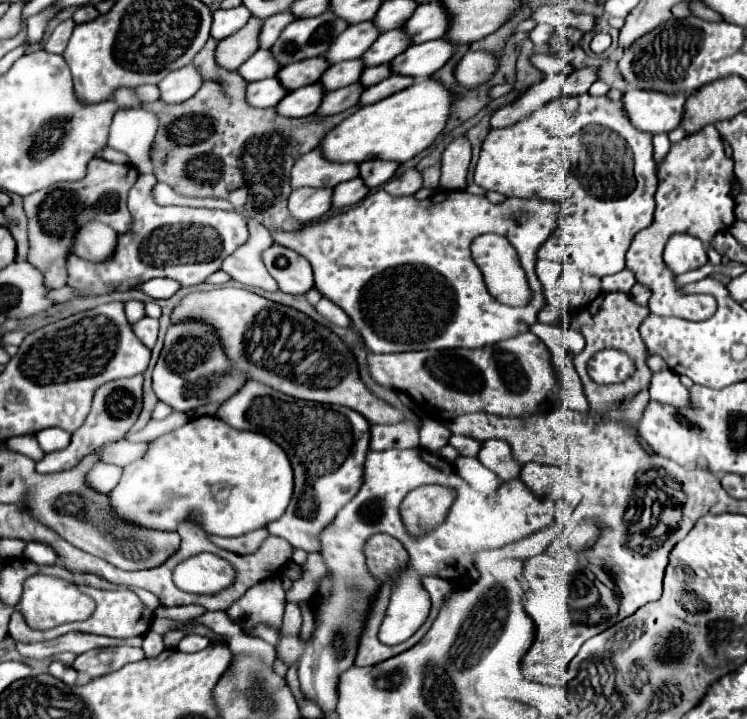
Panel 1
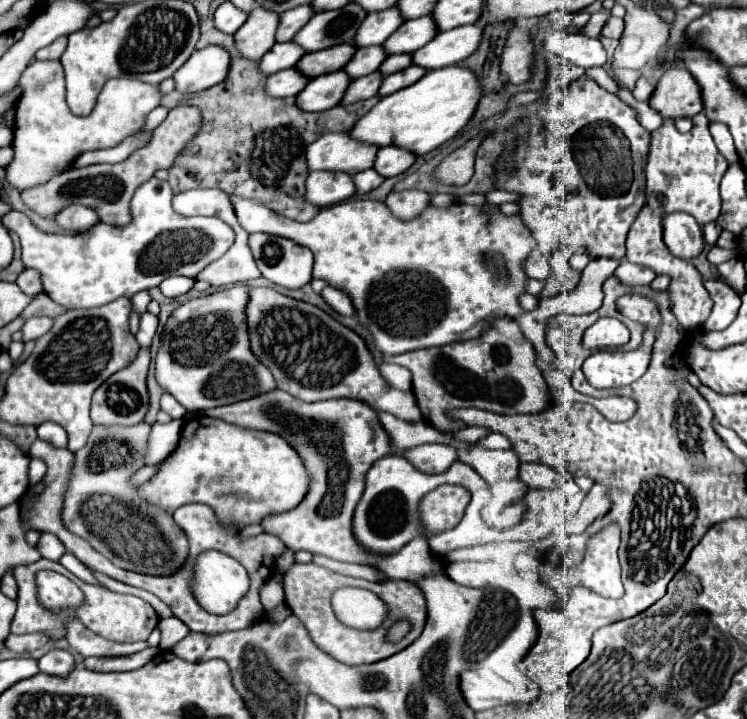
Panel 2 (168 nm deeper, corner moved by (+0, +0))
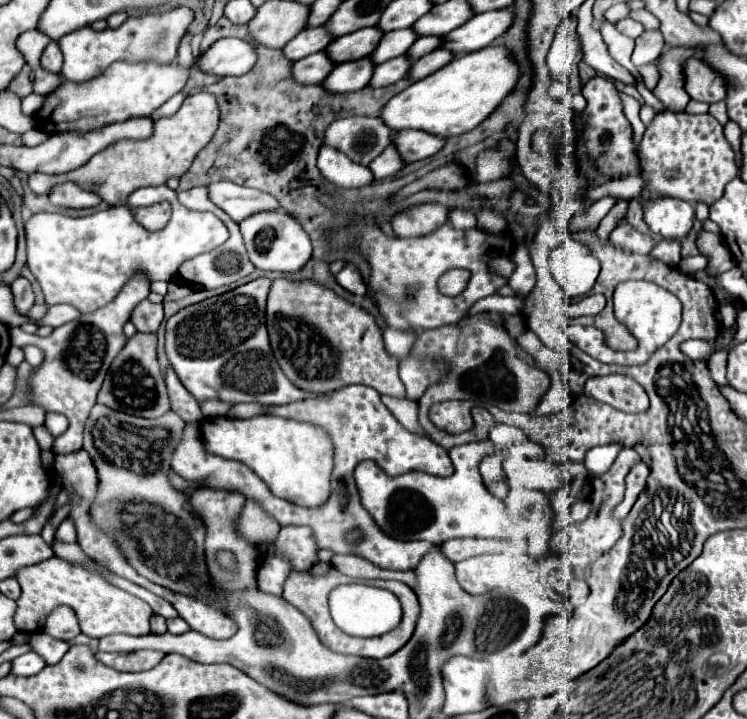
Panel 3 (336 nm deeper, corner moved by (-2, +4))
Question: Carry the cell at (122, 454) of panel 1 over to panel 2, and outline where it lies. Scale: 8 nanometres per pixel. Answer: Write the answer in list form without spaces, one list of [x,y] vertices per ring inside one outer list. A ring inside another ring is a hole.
[[[170,421],[166,425],[154,423],[154,431],[150,433],[150,443],[148,443],[148,451],[146,451],[148,465],[162,463],[164,457],[170,455],[174,445],[178,445],[182,425],[184,425],[184,421]]]

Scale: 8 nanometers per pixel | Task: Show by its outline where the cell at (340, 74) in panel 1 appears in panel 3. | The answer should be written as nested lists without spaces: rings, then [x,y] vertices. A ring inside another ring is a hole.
[[[400,29],[400,31],[392,31],[392,33],[384,33],[382,41],[378,43],[378,47],[372,51],[370,61],[374,65],[380,65],[388,59],[400,57],[408,51],[408,47],[416,41],[416,33],[412,29]]]

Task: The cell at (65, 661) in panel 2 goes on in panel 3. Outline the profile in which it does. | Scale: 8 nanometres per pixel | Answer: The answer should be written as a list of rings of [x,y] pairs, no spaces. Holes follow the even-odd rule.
[[[32,633],[30,645],[32,645],[32,651],[36,651],[46,661],[46,665],[56,665],[70,649],[66,641],[46,637],[46,633]]]

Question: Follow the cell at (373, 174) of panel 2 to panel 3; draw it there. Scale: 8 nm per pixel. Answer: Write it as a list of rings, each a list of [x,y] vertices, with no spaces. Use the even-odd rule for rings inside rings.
[[[394,145],[386,147],[386,151],[382,155],[378,155],[370,165],[368,169],[374,173],[374,179],[386,179],[390,175],[394,175],[396,171],[400,171],[404,167],[402,159],[398,157]]]

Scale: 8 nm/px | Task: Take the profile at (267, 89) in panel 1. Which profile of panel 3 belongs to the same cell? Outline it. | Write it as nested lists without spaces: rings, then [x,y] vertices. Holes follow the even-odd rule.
[[[318,51],[292,63],[292,79],[298,85],[318,85],[332,69],[334,63],[328,59],[328,55],[324,51]]]

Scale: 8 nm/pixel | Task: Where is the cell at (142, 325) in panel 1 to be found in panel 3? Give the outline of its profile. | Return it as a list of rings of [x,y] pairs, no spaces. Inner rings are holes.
[[[144,299],[140,305],[136,305],[136,309],[132,311],[132,323],[140,333],[156,333],[160,323],[164,319],[164,311],[162,305],[154,305],[148,299]]]

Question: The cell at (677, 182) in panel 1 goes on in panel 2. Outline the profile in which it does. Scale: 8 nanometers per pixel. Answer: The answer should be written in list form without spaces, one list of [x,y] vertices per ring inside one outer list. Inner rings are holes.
[[[698,113],[692,119],[692,123],[694,125],[688,133],[680,133],[674,127],[674,119],[664,119],[664,123],[656,131],[650,133],[650,149],[648,149],[648,165],[646,165],[646,203],[628,233],[628,255],[626,255],[630,263],[640,263],[640,265],[654,269],[658,275],[666,273],[672,277],[672,283],[668,287],[672,313],[676,315],[676,319],[682,323],[682,327],[688,333],[694,333],[696,329],[700,329],[706,323],[706,319],[710,317],[710,311],[712,311],[712,299],[710,299],[706,287],[702,285],[702,275],[699,271],[688,261],[678,259],[668,253],[668,249],[662,241],[662,217],[668,213],[674,213],[674,211],[684,211],[684,213],[690,213],[700,225],[716,221],[720,215],[720,181],[728,169],[728,161],[718,153],[714,139],[710,137],[706,115]]]

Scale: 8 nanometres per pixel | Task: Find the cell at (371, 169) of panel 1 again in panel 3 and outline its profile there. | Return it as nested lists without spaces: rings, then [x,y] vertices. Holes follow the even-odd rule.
[[[398,131],[392,143],[400,159],[408,165],[438,153],[446,141],[440,137],[426,137],[426,133],[420,133],[420,131]]]

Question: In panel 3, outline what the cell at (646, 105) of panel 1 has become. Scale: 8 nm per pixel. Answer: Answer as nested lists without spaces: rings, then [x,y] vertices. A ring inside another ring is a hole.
[[[690,57],[684,63],[684,89],[694,101],[716,103],[726,97],[726,81],[720,73],[712,71],[698,57]]]

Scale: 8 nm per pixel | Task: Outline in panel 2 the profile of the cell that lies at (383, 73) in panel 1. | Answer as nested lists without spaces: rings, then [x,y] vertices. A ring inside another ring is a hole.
[[[406,53],[406,55],[390,55],[384,63],[382,63],[382,67],[380,67],[380,71],[384,71],[386,75],[392,75],[392,73],[396,73],[396,71],[402,71],[404,67],[408,67],[412,63],[412,57]]]

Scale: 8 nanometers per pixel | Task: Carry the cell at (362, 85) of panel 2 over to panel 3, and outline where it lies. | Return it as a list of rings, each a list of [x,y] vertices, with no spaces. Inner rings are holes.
[[[400,55],[396,59],[390,59],[386,63],[380,63],[374,67],[374,75],[370,79],[370,87],[372,89],[378,89],[378,87],[386,87],[386,85],[392,85],[396,83],[398,79],[406,77],[408,75],[408,69],[410,69],[410,59],[406,55]]]

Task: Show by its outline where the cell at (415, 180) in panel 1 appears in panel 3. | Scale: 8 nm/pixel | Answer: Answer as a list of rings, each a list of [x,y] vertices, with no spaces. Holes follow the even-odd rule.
[[[440,203],[412,205],[392,217],[392,229],[400,237],[420,237],[448,221],[448,209]]]

